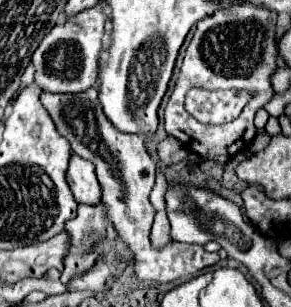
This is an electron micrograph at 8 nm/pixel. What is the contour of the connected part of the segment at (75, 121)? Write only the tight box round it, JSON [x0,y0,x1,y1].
[40,88,220,284]

